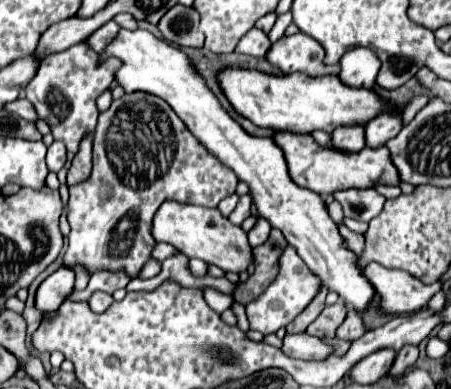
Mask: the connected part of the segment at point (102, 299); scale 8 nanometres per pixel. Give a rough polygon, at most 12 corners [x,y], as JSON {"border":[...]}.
{"border":[[94,292],[88,300],[92,312],[104,312],[112,304],[106,292]]}

